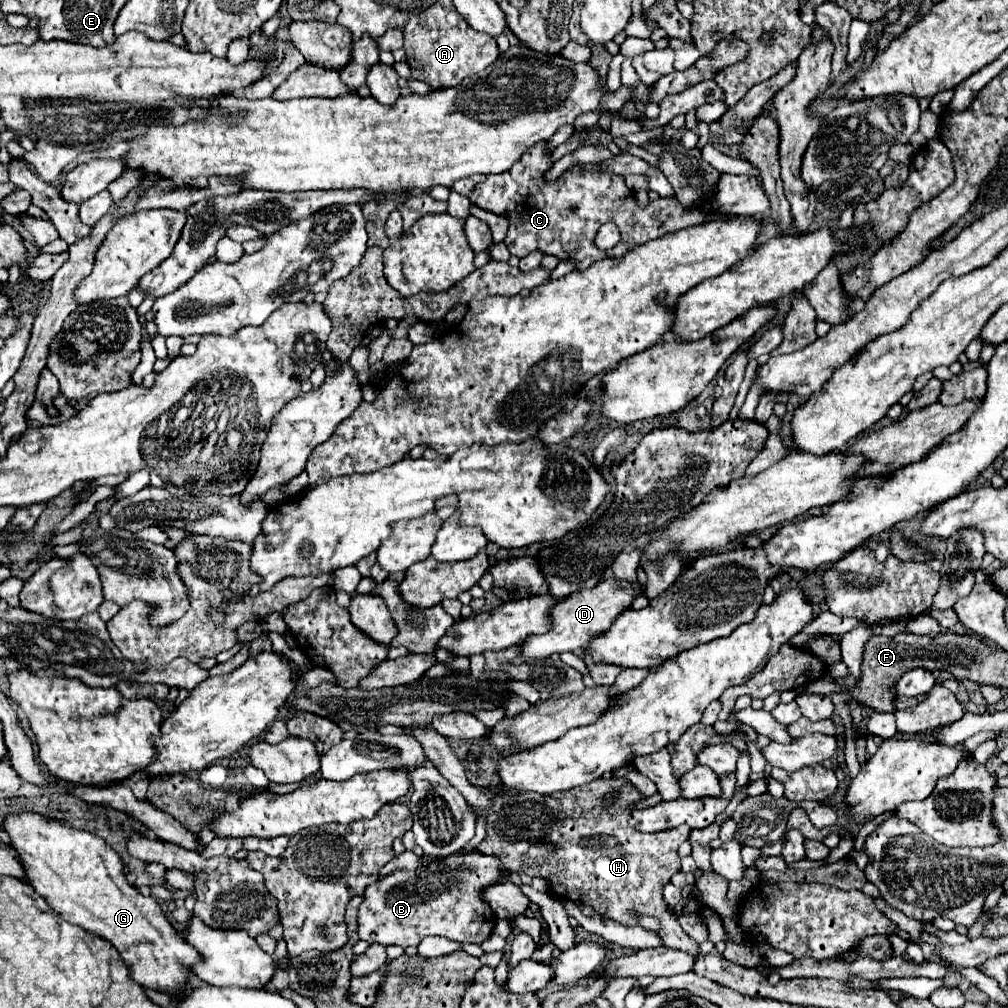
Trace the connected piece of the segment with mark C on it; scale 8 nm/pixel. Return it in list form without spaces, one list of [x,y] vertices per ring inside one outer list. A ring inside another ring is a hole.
[[[544,143],[528,149],[514,165],[502,175],[488,175],[484,183],[478,183],[468,199],[492,213],[508,213],[508,235],[504,243],[516,257],[540,249],[542,253],[556,255],[558,259],[570,259],[578,271],[584,271],[596,261],[606,257],[622,257],[626,251],[662,237],[672,231],[680,231],[704,221],[702,209],[684,209],[676,199],[650,201],[646,207],[638,207],[634,193],[628,191],[624,177],[598,171],[594,165],[586,169],[574,167],[566,171],[554,183],[542,183],[542,173],[552,165]],[[604,223],[616,223],[620,229],[620,243],[612,249],[598,249],[594,243],[596,231]]]

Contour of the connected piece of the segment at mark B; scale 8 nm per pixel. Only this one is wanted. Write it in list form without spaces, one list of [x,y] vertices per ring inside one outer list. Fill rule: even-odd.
[[[458,851],[444,859],[434,859],[428,863],[428,867],[404,871],[398,869],[384,877],[382,881],[372,883],[366,893],[364,901],[358,911],[358,935],[360,939],[368,943],[380,943],[380,945],[400,945],[410,947],[418,945],[428,935],[446,937],[458,943],[482,943],[496,927],[496,917],[488,905],[488,901],[482,897],[482,889],[488,889],[490,885],[504,881],[506,869],[500,865],[500,859],[494,855],[484,855],[480,851]]]

